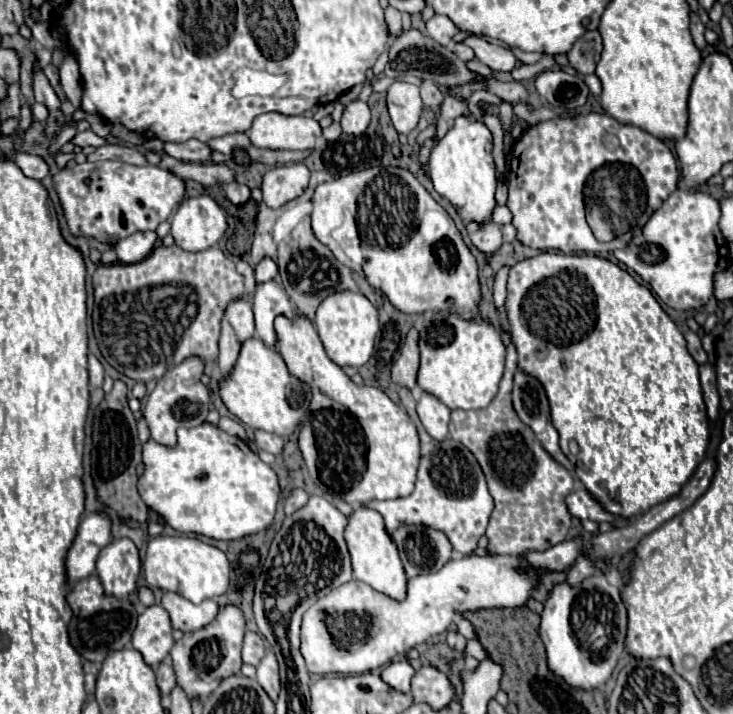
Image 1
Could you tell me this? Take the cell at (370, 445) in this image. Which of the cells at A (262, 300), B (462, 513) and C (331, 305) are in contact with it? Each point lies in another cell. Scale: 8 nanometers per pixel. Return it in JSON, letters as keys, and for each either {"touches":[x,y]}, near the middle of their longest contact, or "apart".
{"A":{"touches":[274,326]},"B":{"touches":[403,496]},"C":{"touches":[323,345]}}

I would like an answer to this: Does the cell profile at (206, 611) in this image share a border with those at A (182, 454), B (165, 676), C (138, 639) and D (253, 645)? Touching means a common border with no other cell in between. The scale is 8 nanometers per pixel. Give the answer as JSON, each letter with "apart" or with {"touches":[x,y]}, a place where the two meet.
{"A":"apart","B":"apart","C":{"touches":[169,617]},"D":"apart"}

